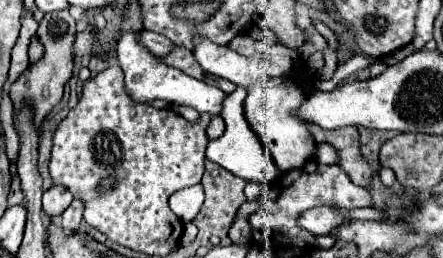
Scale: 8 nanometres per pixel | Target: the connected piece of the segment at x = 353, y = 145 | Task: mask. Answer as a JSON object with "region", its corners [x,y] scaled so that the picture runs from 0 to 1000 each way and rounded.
{"region":[[[691,477],[713,550],[740,550],[758,574],[763,643],[790,682],[790,698],[808,721],[831,721],[840,690],[840,643],[813,605],[813,550],[808,550],[808,496],[804,488],[772,488],[754,504],[731,504],[720,488]]]}

